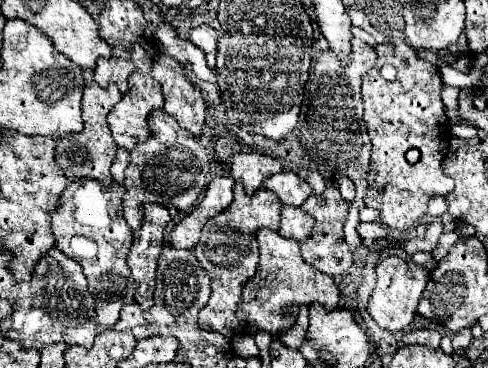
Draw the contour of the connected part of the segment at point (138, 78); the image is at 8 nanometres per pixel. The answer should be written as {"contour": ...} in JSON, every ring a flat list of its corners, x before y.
{"contour":[[135,44,131,50,131,62,135,64,135,72,129,76,129,92,121,98,121,102,117,102,113,106,113,110,107,116,107,124,109,124,109,130,113,134,113,140,127,150,133,150,135,144,139,144,151,136,151,132,147,128,147,116,155,108,163,108,161,86,151,78,153,58,147,54,147,50,143,46]]}

